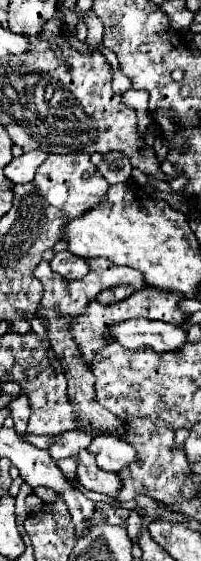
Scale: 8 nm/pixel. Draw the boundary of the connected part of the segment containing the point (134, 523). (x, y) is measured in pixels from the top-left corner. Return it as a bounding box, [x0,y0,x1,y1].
[126,510,142,544]

